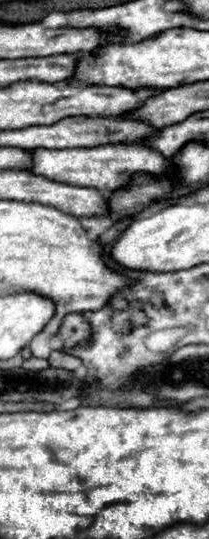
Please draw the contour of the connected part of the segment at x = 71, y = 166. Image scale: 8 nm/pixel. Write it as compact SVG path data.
M119 143L119 145L101 145L93 149L31 149L31 173L43 175L57 183L77 185L77 187L93 187L99 189L101 195L109 195L111 191L125 187L133 173L151 173L161 175L171 171L171 161L161 153L137 145L137 143Z

